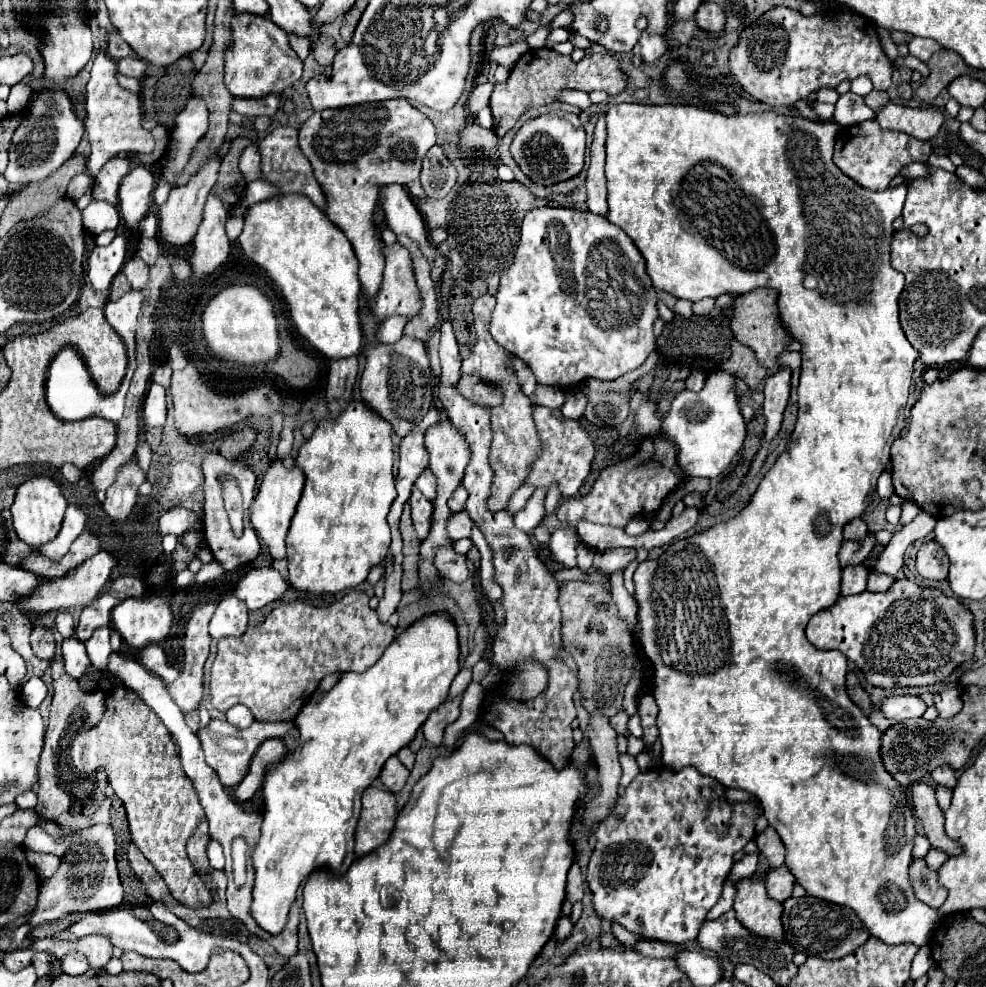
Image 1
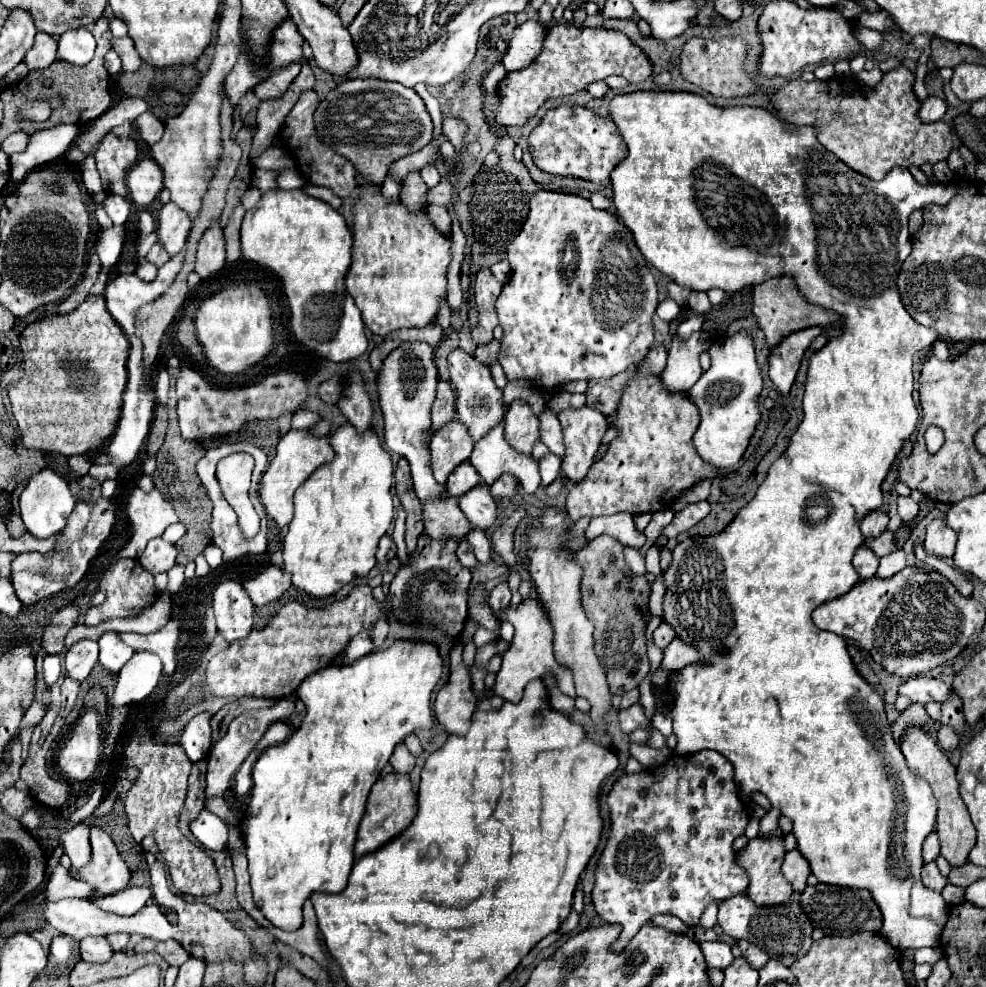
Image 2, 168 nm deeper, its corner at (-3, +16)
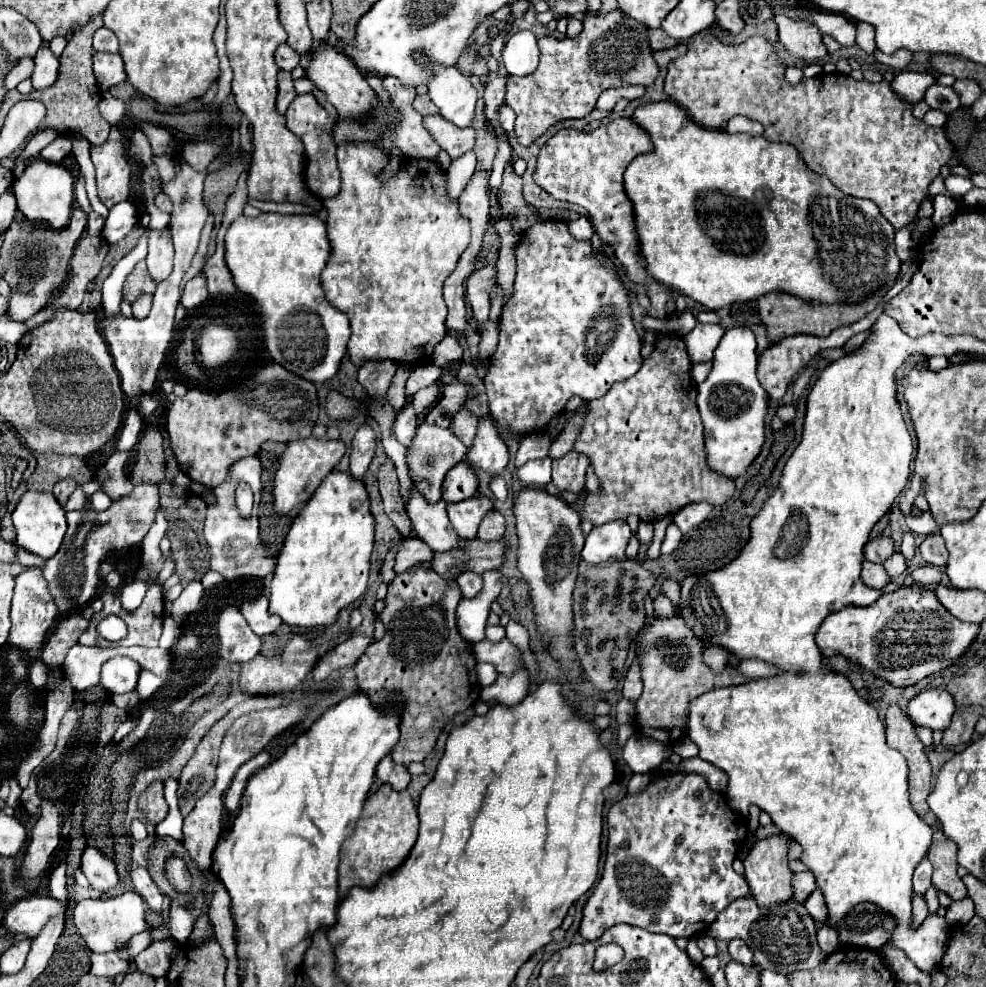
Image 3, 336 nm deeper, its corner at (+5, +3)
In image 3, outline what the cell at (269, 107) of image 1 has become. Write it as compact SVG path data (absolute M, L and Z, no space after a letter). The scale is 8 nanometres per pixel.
M280 71L278 73L278 101L276 101L276 107L278 107L278 113L284 115L288 105L294 101L296 97L296 89L294 89L294 79L288 71Z

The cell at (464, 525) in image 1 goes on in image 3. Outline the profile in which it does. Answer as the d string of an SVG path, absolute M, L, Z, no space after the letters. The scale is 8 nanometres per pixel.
M472 497L446 505L446 511L456 533L464 539L474 539L484 515L494 511L494 501L488 497Z

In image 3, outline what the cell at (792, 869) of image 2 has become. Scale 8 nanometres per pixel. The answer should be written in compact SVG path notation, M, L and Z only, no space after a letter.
M796 873L792 879L792 887L794 887L794 899L804 903L808 895L816 889L816 879L812 873Z

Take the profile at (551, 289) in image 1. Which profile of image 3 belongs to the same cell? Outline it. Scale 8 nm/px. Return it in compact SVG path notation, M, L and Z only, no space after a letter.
M534 223L516 247L516 263L518 273L514 293L500 317L500 341L492 355L484 385L490 415L496 425L508 427L524 437L528 433L542 431L552 417L564 411L570 397L578 395L584 401L592 401L604 397L614 383L630 379L642 365L642 341L630 315L630 295L618 283L616 269L610 261L594 255L590 241L576 241L568 231L568 223Z

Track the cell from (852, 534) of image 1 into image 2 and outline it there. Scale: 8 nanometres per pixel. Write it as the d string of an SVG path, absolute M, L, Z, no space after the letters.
M882 510L876 512L868 512L868 516L864 516L864 520L860 522L860 530L864 534L864 538L874 538L878 536L888 524L888 516Z

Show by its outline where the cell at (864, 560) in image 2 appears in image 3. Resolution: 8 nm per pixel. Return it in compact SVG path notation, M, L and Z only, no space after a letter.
M864 561L864 565L862 565L862 581L872 589L884 589L890 583L890 577L888 577L884 565Z

